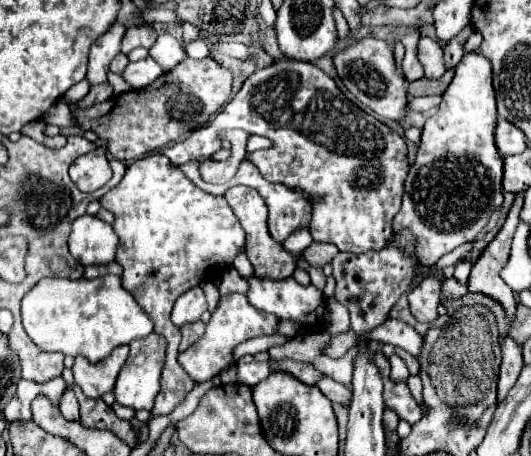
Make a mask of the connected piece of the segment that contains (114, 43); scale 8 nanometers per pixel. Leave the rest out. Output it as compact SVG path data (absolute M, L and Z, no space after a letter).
M114 23L106 35L102 35L90 49L90 63L88 63L88 75L86 81L90 85L108 83L108 71L110 61L120 53L120 41L124 35L124 27L120 23Z

